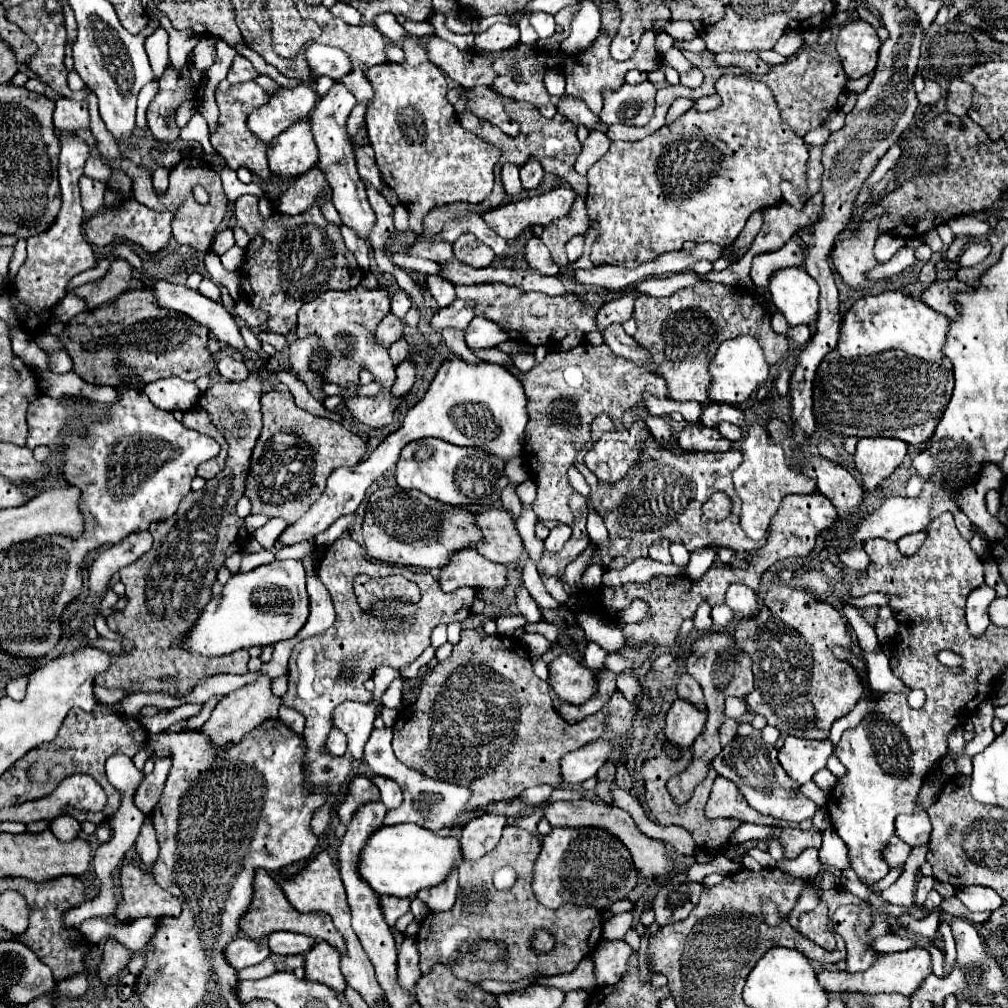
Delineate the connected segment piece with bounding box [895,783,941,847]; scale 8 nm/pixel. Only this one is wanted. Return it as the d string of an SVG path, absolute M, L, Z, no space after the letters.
M941 783L923 787L923 791L919 793L919 799L917 799L917 809L911 815L897 815L895 835L901 841L905 841L907 845L915 847L915 845L925 845L929 841L931 821L927 817L927 805L931 805L931 801L935 801L939 789L941 789Z

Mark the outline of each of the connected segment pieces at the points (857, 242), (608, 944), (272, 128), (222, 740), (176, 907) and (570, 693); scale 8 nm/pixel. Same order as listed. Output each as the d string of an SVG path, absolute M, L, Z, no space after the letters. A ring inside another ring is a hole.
M877 219L867 221L861 225L859 233L837 241L833 247L831 261L835 271L843 277L845 285L849 287L871 287L873 281L865 277L865 271L871 271L877 261L873 255L873 245L877 239Z
M603 939L601 945L593 951L591 961L595 965L595 981L599 987L613 985L627 969L627 961L633 949L625 941Z
M309 85L279 89L279 93L273 95L259 111L253 111L249 129L269 145L273 137L283 133L297 119L307 117L317 100L316 91Z
M261 677L259 681L241 687L229 695L225 695L219 705L213 709L209 721L199 729L215 747L229 747L229 745L237 745L249 731L253 731L255 727L259 727L265 719L275 719L277 717L277 709L281 705L281 699L275 697L271 693L271 679Z
M123 865L119 869L119 907L113 913L113 919L117 923L127 923L143 915L157 915L161 917L175 917L181 913L181 901L173 897L167 891L157 889L157 883L153 879L143 879L143 877L153 877L141 867L135 865ZM143 881L153 881L145 883L143 891Z
M561 653L549 663L547 683L561 701L581 705L597 693L597 677L589 667L581 665L575 657Z

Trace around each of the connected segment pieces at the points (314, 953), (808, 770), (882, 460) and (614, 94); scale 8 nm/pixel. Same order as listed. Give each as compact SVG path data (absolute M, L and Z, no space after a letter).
M317 941L311 951L305 955L305 977L315 983L323 983L337 993L343 993L347 987L343 973L339 971L339 959L341 955L337 953L335 947L331 947L325 941Z
M787 737L785 745L779 749L779 763L797 783L811 781L813 773L823 769L829 755L833 753L831 741L811 741L801 737Z
M869 437L859 439L855 451L855 469L861 473L863 487L873 491L883 479L887 479L907 455L907 445L903 441Z
M645 81L639 85L623 83L619 89L603 91L603 109L599 113L605 125L647 125L655 109L655 85Z

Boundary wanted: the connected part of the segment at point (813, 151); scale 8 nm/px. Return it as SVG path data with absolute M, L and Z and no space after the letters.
M809 147L809 161L807 161L807 185L809 185L809 197L813 197L813 195L821 189L821 175L823 175L821 151L823 151L823 147Z

